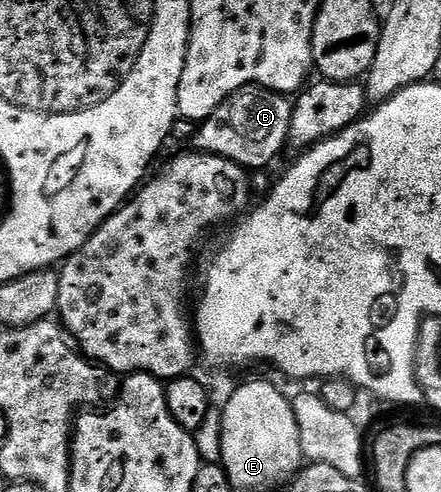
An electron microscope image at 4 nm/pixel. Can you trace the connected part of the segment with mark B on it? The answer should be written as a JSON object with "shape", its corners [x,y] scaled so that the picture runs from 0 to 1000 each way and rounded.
{"shape":[[[551,175],[546,183],[524,191],[465,248],[451,250],[447,272],[433,280],[433,295],[456,313],[503,317],[512,325],[537,329],[565,350],[578,350],[596,337],[612,335],[642,305],[649,305],[662,258],[664,213],[664,201],[651,191],[605,183],[599,175]]]}

